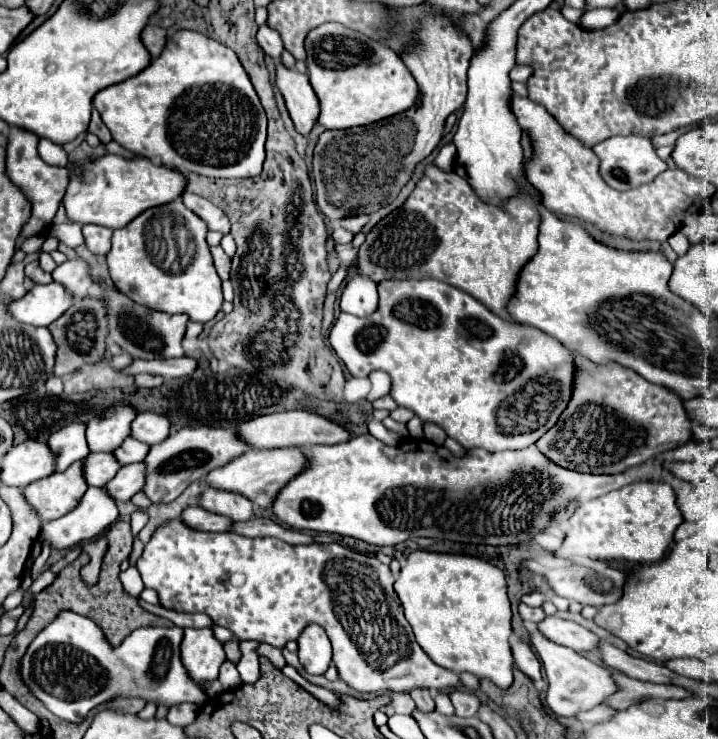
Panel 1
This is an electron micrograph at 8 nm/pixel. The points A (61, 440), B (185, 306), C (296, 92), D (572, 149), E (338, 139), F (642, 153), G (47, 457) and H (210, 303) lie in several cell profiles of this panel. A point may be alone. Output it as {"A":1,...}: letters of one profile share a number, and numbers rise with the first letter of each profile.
{"A":1,"B":2,"C":3,"D":4,"E":5,"F":6,"G":7,"H":2}

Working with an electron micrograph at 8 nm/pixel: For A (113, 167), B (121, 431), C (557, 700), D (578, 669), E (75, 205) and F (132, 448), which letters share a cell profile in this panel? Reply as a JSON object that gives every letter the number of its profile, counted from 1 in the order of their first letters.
{"A":1,"B":2,"C":3,"D":3,"E":1,"F":4}

